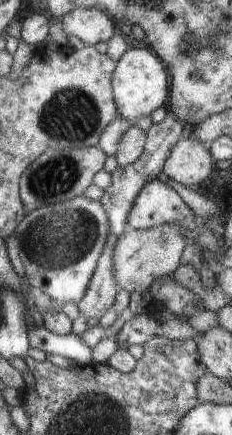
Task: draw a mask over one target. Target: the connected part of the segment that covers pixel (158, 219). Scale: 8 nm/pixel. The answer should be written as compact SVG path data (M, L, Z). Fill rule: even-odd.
M159 179L143 187L129 213L129 227L146 231L170 222L181 223L188 230L198 225L193 211L174 189Z

